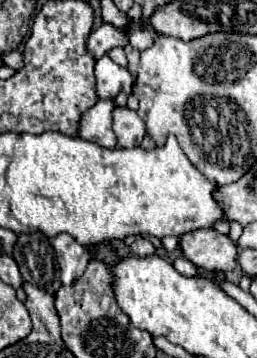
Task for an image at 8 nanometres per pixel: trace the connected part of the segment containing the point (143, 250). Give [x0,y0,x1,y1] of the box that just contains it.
[128,238,156,256]

